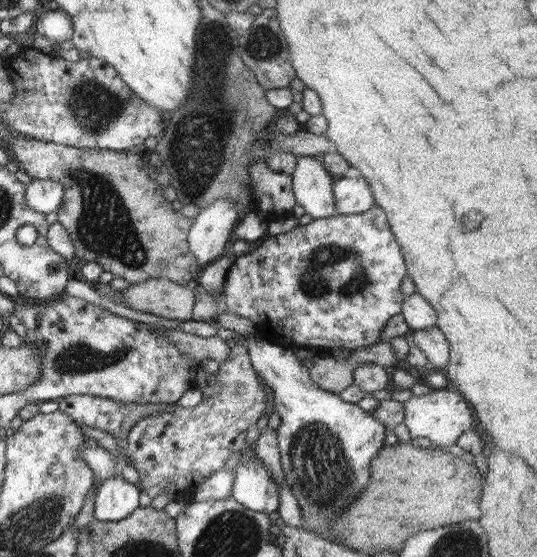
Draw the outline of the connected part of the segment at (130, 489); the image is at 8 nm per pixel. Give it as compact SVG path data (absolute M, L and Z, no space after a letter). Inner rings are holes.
M113 477L98 487L94 504L94 517L98 521L122 521L139 508L141 490L135 484Z

